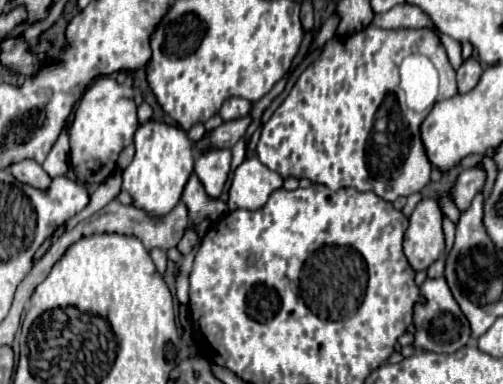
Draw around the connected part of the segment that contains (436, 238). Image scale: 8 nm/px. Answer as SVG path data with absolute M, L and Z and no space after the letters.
M424 198L410 216L404 254L414 270L426 270L444 252L442 212L434 198Z

